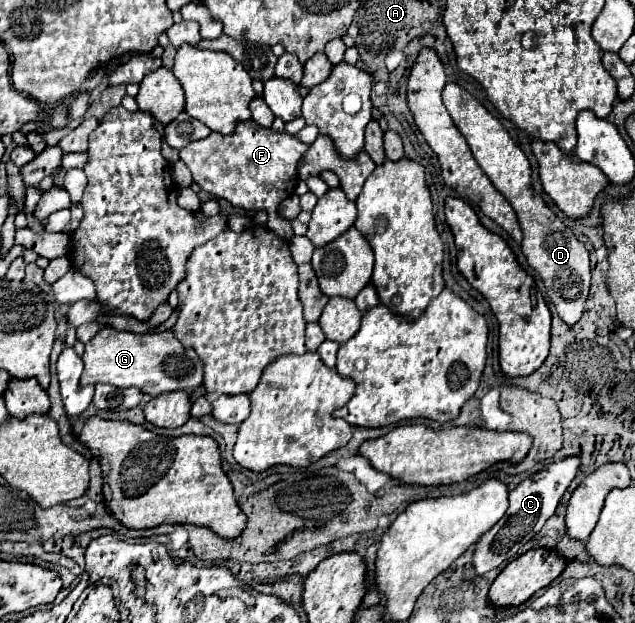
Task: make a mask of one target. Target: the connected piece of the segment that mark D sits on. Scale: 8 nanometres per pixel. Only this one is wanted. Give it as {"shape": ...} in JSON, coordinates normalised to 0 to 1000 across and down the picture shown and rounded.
{"shape":[[[702,133],[696,146],[699,172],[706,175],[715,201],[731,217],[750,262],[778,294],[778,300],[800,319],[809,332],[819,368],[822,368],[822,406],[831,425],[847,435],[860,457],[860,470],[872,486],[879,506],[894,522],[907,522],[917,509],[920,486],[929,467],[929,413],[923,396],[904,380],[901,368],[888,361],[888,355],[850,319],[838,310],[835,294],[835,262],[825,242],[803,223],[787,194],[772,185],[737,146],[731,146],[721,133]]]}

